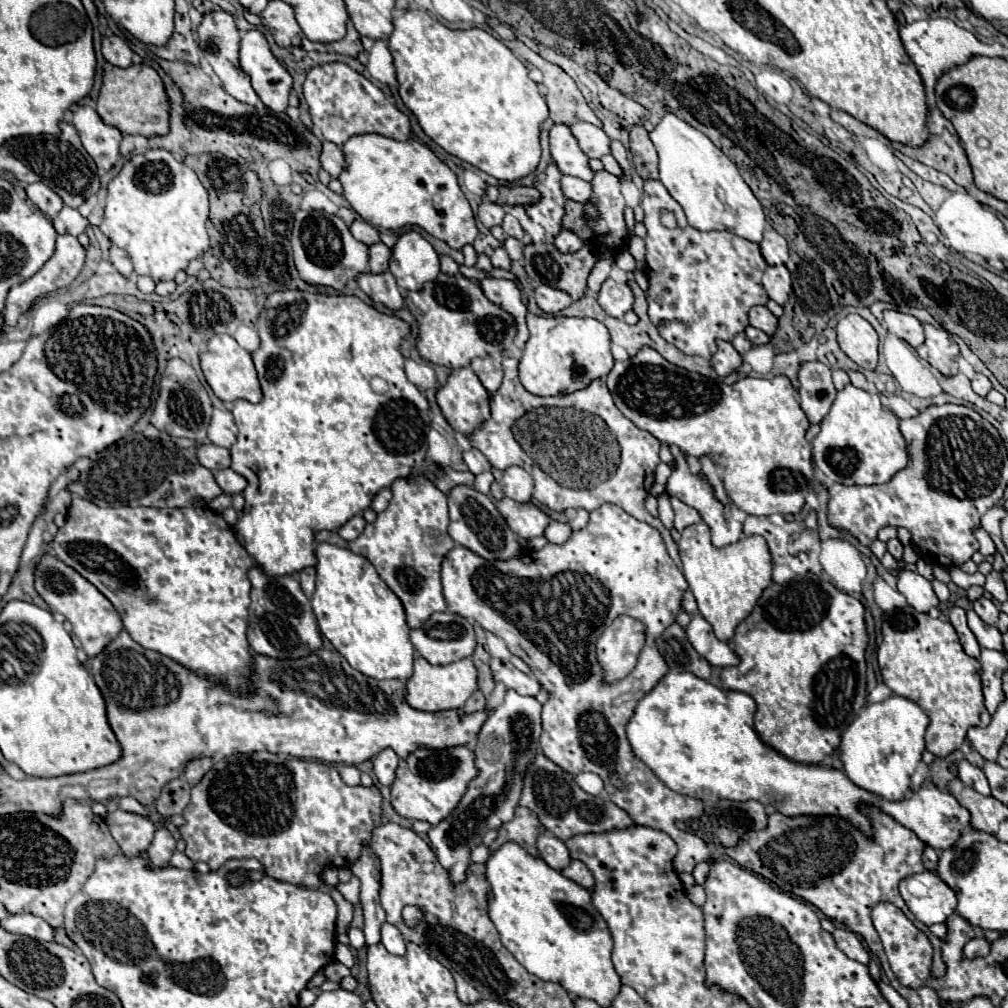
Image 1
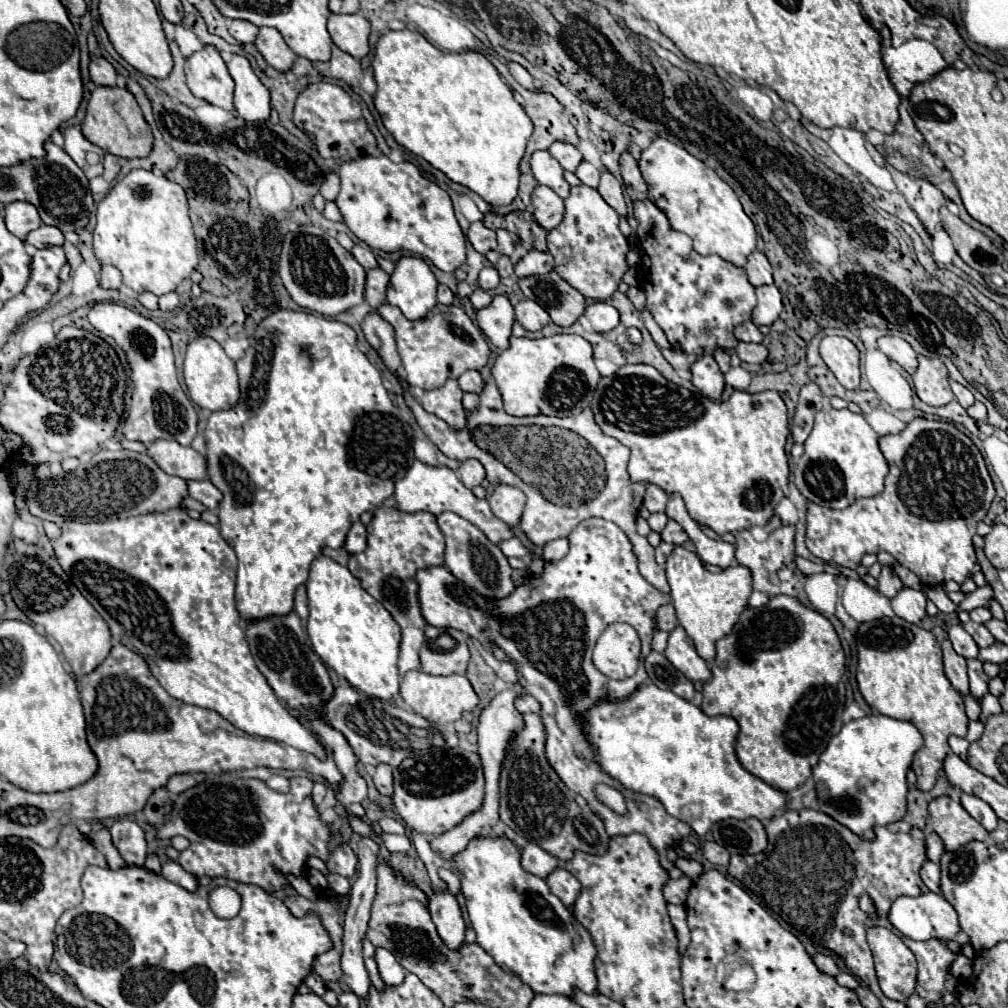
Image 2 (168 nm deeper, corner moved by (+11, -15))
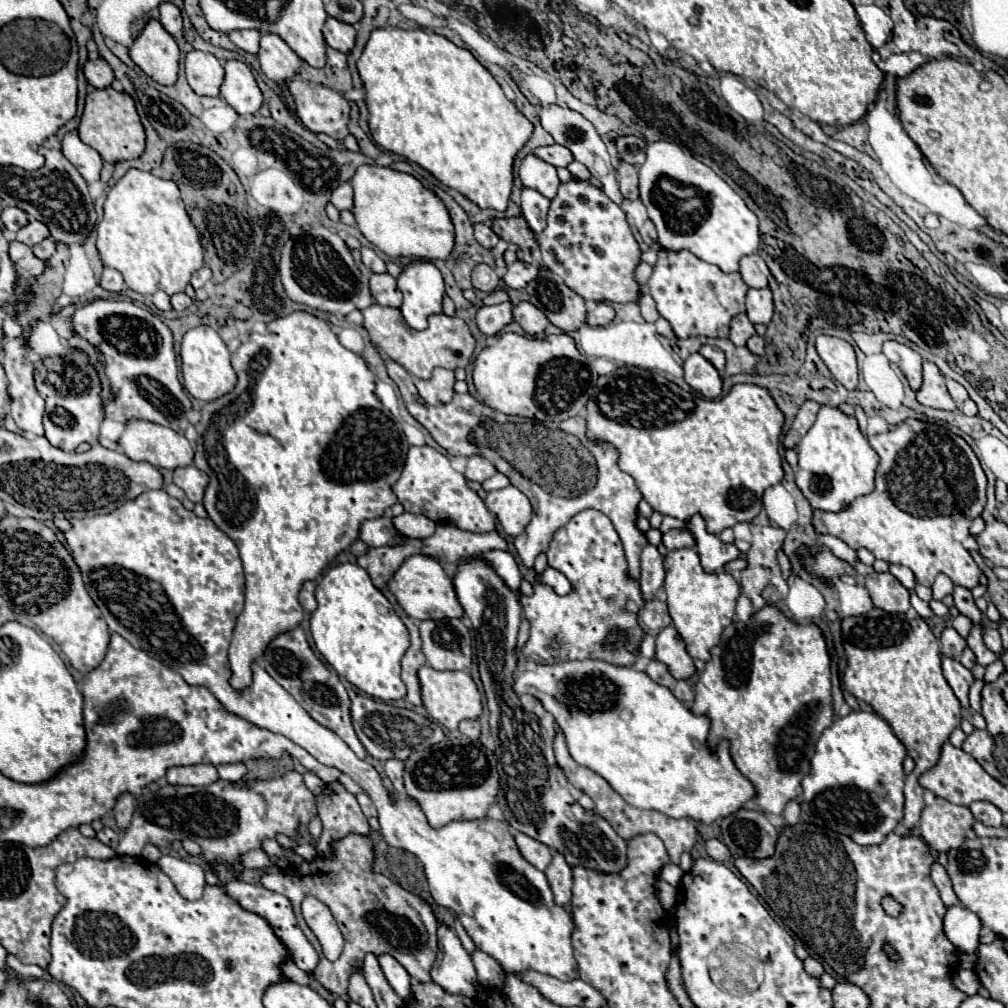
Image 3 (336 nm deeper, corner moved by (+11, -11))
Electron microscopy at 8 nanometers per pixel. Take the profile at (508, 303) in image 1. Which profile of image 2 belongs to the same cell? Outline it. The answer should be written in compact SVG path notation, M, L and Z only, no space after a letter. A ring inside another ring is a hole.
M493 296L493 302L481 310L477 310L477 324L483 334L501 350L509 348L511 328L515 322L515 312L507 296Z

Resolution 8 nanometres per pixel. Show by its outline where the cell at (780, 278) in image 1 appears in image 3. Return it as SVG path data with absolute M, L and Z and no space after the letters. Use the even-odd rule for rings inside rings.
M749 288L747 292L747 316L753 324L769 324L773 318L773 294L769 288Z

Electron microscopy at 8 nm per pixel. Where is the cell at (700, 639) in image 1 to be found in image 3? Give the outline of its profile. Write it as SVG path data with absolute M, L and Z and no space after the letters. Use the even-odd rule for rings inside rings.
M675 626L663 628L655 638L655 660L663 662L671 676L675 678L689 678L695 674L693 658L685 650L685 642L679 638Z

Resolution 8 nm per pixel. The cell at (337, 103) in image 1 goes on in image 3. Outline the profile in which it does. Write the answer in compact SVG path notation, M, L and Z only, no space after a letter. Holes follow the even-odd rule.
M293 80L287 90L295 100L295 114L311 132L329 134L335 140L345 138L349 122L349 104L345 98L327 86Z

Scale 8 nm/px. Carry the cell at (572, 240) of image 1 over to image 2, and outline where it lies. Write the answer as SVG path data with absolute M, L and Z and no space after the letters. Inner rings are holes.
M531 250L525 258L521 258L515 264L515 272L519 276L539 276L539 274L547 274L553 270L553 260L549 252L539 252L539 250Z

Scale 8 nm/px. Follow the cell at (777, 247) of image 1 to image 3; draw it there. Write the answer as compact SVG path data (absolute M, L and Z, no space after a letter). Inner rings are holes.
M759 254L743 256L739 266L741 266L739 272L741 272L741 276L749 288L767 288L771 274L769 274L765 260Z

